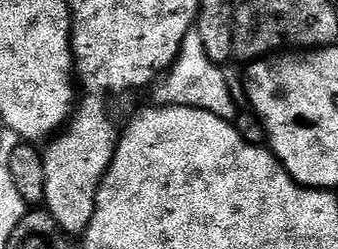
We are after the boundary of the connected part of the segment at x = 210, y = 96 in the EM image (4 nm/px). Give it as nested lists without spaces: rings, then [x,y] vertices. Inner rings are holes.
[[[197,28],[190,30],[188,36],[184,36],[184,44],[176,60],[152,87],[153,105],[200,108],[204,112],[212,112],[212,116],[220,116],[224,121],[233,123],[240,113],[240,107],[234,99],[234,90],[222,70],[225,69],[219,63],[208,60],[208,52],[204,52],[204,44],[200,40]]]

